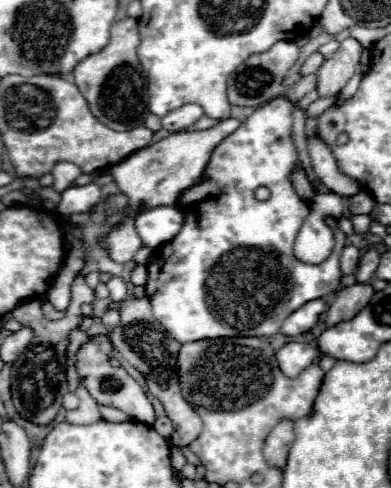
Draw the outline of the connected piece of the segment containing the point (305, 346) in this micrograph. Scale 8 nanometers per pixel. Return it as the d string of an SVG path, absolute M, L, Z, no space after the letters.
M293 341L277 351L277 363L287 377L297 377L303 369L307 369L315 361L317 355L319 351L309 343Z

